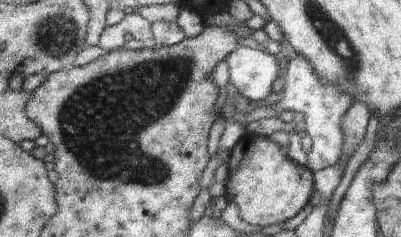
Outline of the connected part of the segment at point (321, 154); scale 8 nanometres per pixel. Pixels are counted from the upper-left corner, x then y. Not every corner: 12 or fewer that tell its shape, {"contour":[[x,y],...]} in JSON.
{"contour":[[302,54],[288,62],[277,110],[305,121],[307,166],[337,165],[353,98],[323,84]]}

